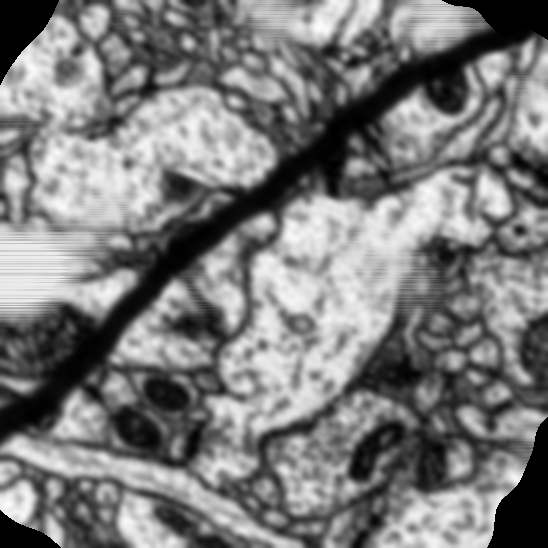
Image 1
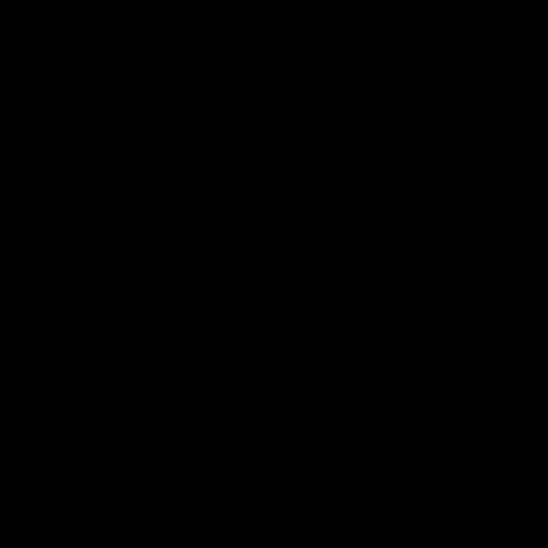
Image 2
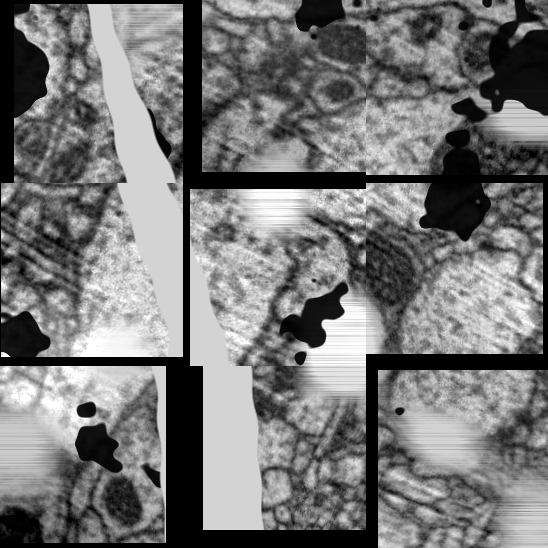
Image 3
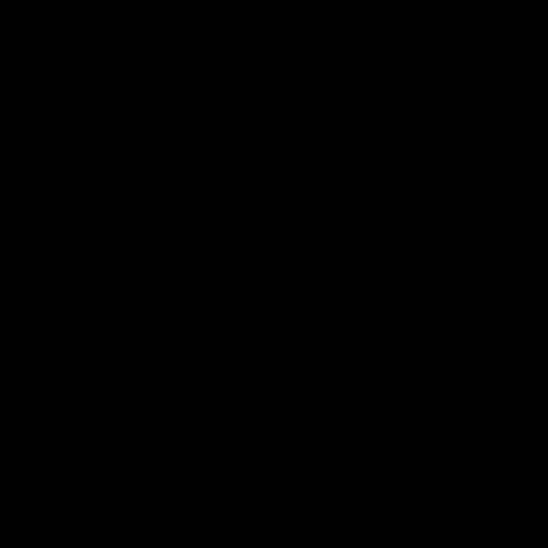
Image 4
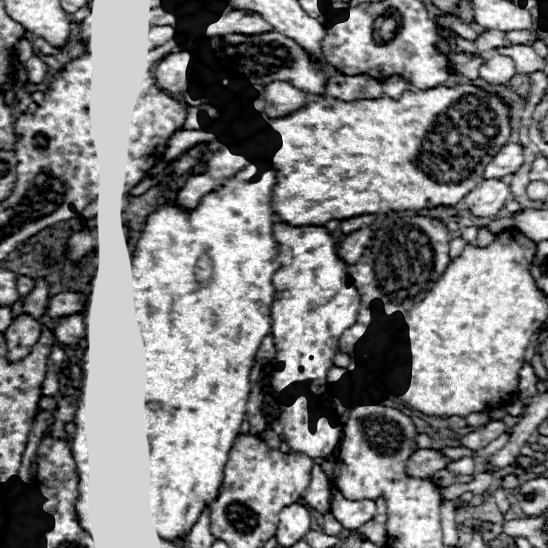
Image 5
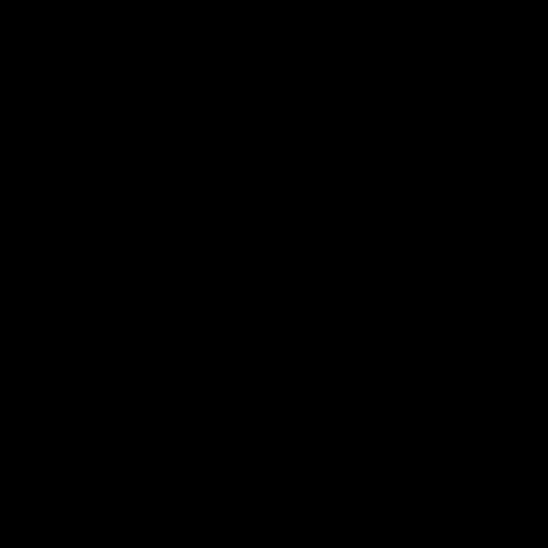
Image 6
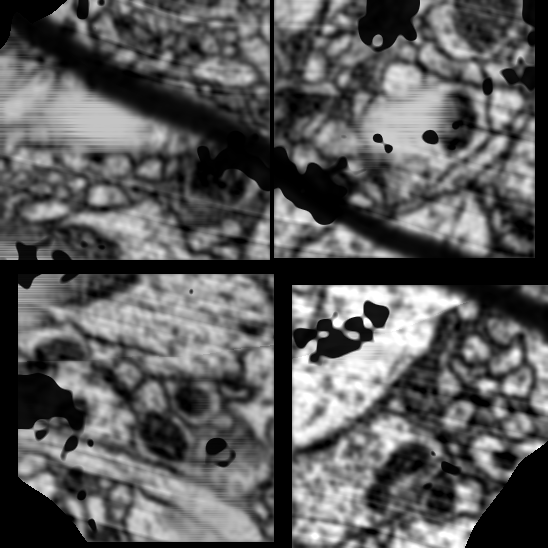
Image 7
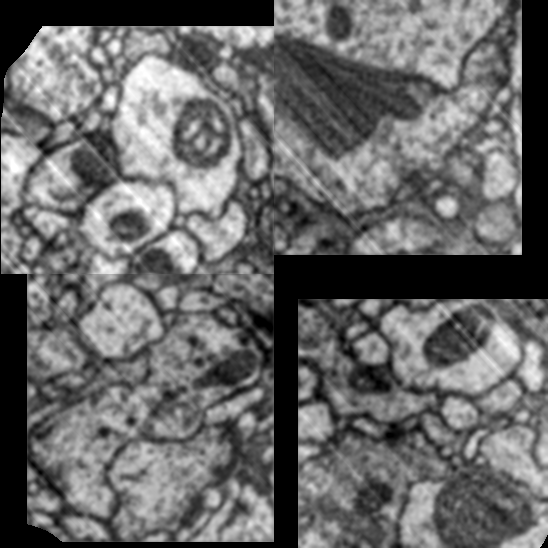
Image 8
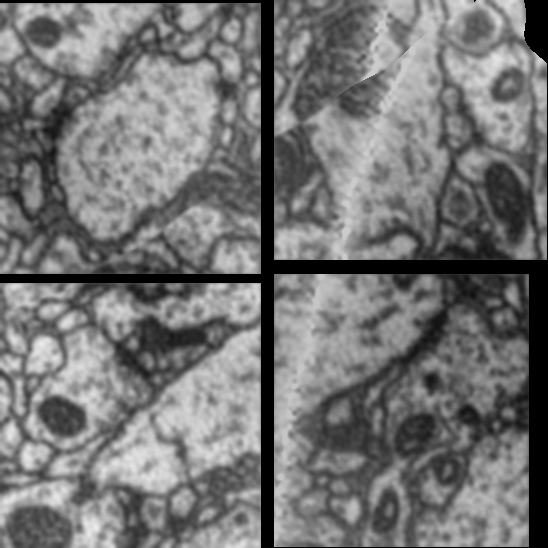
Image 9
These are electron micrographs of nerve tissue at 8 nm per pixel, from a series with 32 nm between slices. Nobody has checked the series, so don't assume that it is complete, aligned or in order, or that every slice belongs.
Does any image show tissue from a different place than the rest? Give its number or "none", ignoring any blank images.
8

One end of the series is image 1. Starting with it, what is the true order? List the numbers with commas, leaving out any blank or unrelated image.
1, 7, 3, 9, 5

